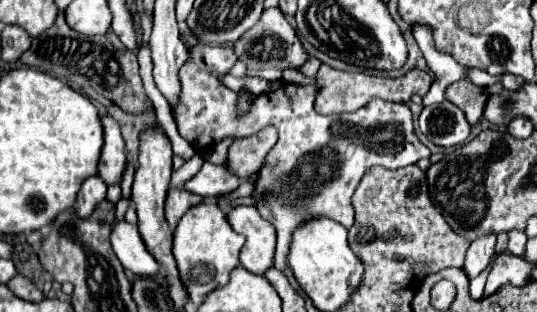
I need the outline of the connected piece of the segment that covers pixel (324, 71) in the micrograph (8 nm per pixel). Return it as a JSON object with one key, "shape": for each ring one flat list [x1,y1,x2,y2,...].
{"shape":[[326,64,320,66,318,70,318,96,314,102,316,112,320,114,340,114,340,112,356,112,360,106,368,104,372,98,382,98,388,102,408,102,412,94,424,96,428,92,428,86,432,84,432,78,428,72,422,70,410,70,402,78,382,78,382,76,366,76,366,74,352,74,352,72,342,72,336,68,330,68]]}

